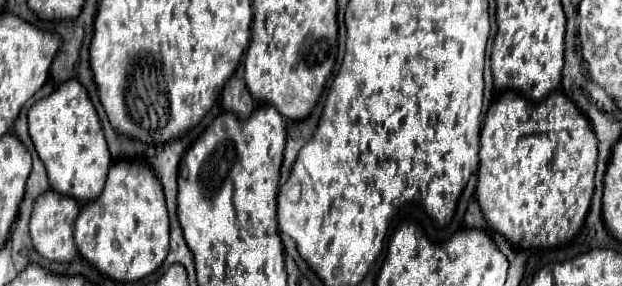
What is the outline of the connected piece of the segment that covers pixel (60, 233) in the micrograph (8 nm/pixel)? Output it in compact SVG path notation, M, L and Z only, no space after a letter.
M48 190L34 200L32 218L30 218L30 236L34 250L52 262L72 262L76 256L76 244L72 238L72 224L80 212L80 204L64 194Z

